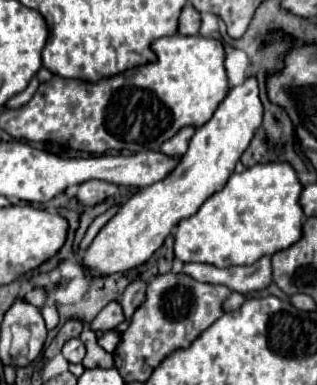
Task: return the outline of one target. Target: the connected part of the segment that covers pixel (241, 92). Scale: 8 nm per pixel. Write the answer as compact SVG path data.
M248 77L242 85L234 87L226 95L214 117L196 129L188 151L180 157L178 165L162 181L132 195L100 229L84 253L84 265L96 275L108 275L146 263L182 219L194 215L212 193L224 187L230 173L234 171L234 165L250 145L252 135L258 131L262 115L264 107L260 101L258 81L256 77Z

